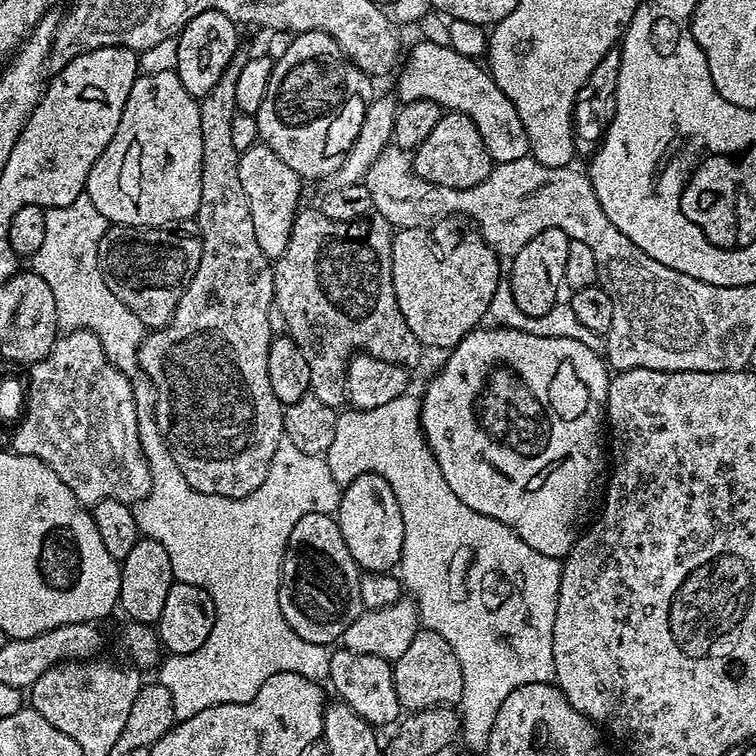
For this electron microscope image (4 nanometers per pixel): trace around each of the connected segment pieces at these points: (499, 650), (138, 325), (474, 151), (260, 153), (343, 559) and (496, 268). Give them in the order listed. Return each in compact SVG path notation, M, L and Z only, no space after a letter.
M405 394L394 398L394 402L386 402L386 406L374 406L372 410L347 411L341 411L336 417L334 442L330 442L330 450L326 454L330 474L334 474L334 482L341 486L354 482L354 478L358 478L362 472L377 472L386 478L386 482L390 482L390 490L394 490L394 498L398 498L398 510L402 510L402 526L404 527L404 549L400 555L398 575L403 587L407 591L409 588L413 592L409 593L414 597L416 609L420 612L421 625L442 634L442 638L446 638L446 642L450 642L450 650L454 650L458 664L462 666L462 694L464 697L460 699L459 703L459 707L462 709L462 740L464 736L465 742L470 747L480 748L480 750L487 749L488 735L494 726L494 718L498 714L498 710L502 710L502 702L506 702L506 698L510 698L510 694L514 694L514 690L518 690L518 686L550 684L555 681L552 639L554 638L554 614L558 610L561 561L554 556L538 554L538 550L534 550L534 546L526 546L526 542L522 542L522 538L518 538L518 534L514 534L514 530L510 530L510 526L506 526L486 514L478 514L478 510L470 510L470 506L466 506L466 502L462 502L462 498L458 498L458 494L454 494L454 490L450 490L446 478L442 478L442 470L438 466L434 454L428 449L427 440L424 438L420 426L420 400L417 397Z
M82 195L70 206L58 206L46 211L46 234L42 238L42 250L31 257L31 271L44 279L54 294L56 323L70 332L92 332L102 342L108 361L125 376L137 375L136 355L146 335L146 329L138 314L130 310L106 286L98 262L98 242L109 227L109 222L98 214L98 206Z
M445 111L440 117L438 126L426 134L426 142L422 142L411 153L412 168L426 182L434 182L438 186L451 188L473 188L478 186L491 174L494 162L486 150L486 142L482 142L482 134L478 134L478 126L466 118L461 112Z
M258 142L253 148L240 154L238 178L242 178L242 190L246 190L246 198L250 202L250 219L254 222L258 246L269 262L275 262L284 255L290 242L290 230L301 207L302 177L290 170L290 166L286 166L286 162L282 162L282 158L274 154L274 150L267 148L263 142Z
M326 512L306 514L306 518L301 518L294 525L282 562L278 586L278 606L282 606L282 618L286 618L290 630L294 630L298 638L325 646L335 645L343 637L350 622L357 620L360 613L365 611L360 593L361 575L362 569L354 562L346 546L346 538L342 538L342 530L338 526L335 515Z
M443 220L429 228L401 228L392 238L392 281L394 282L398 310L402 310L402 318L406 318L406 326L410 326L410 334L414 334L414 338L418 338L418 342L425 349L444 348L443 350L451 350L456 347L458 342L462 342L462 338L466 338L466 334L473 332L483 321L480 319L485 319L488 316L490 298L494 298L494 290L502 283L502 276L500 276L501 257L497 256L492 247L485 240L480 239L475 231L463 232L462 229L451 228L450 225L448 220Z

